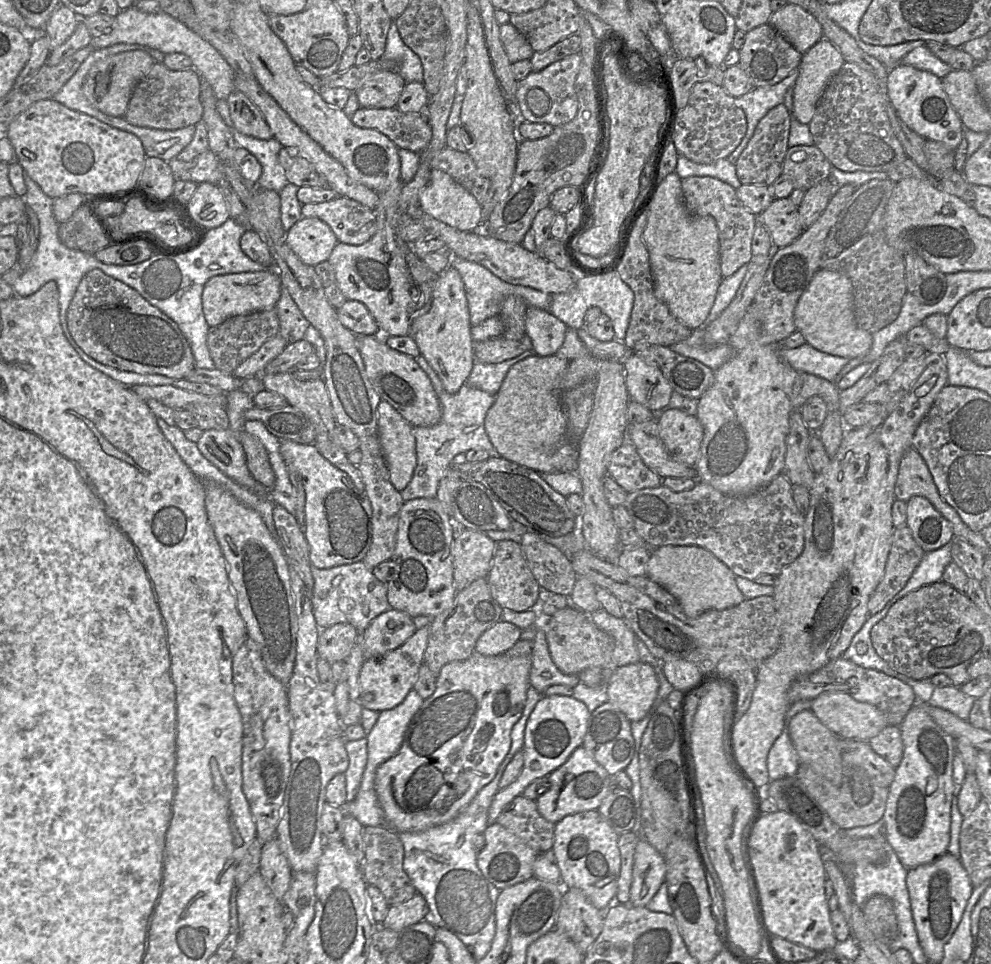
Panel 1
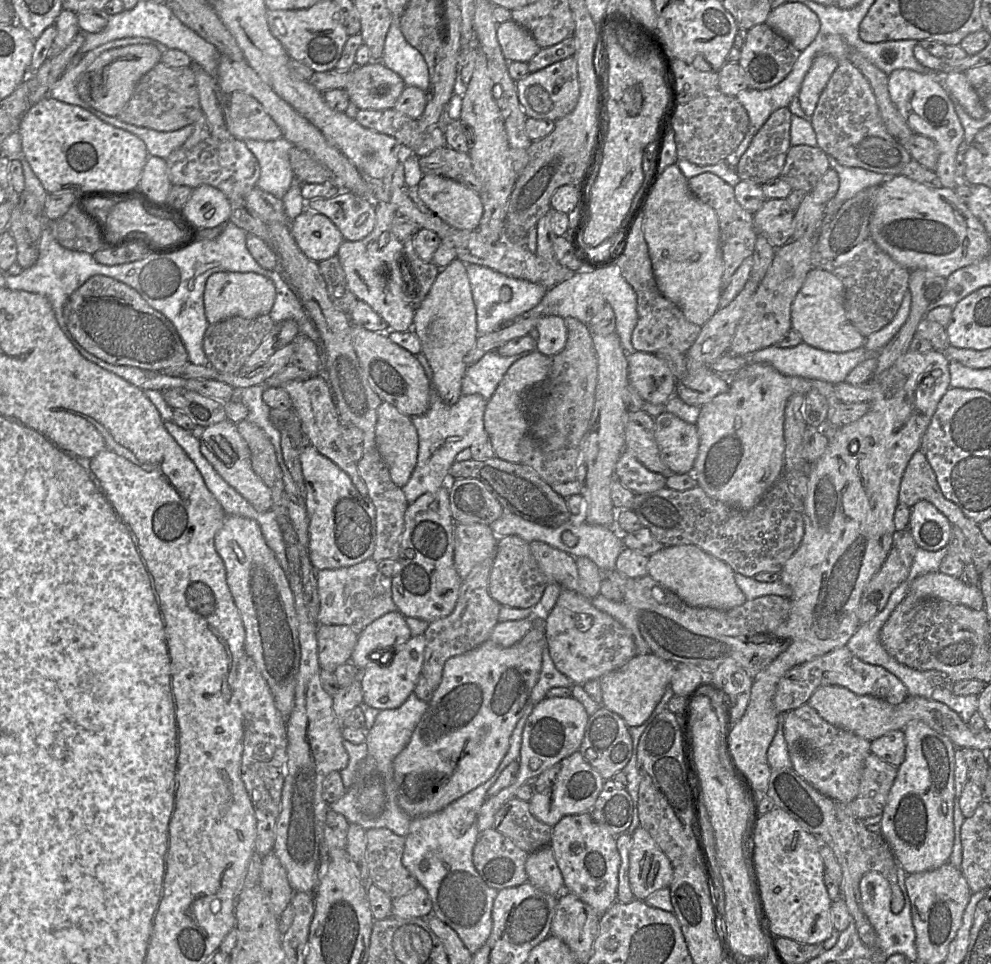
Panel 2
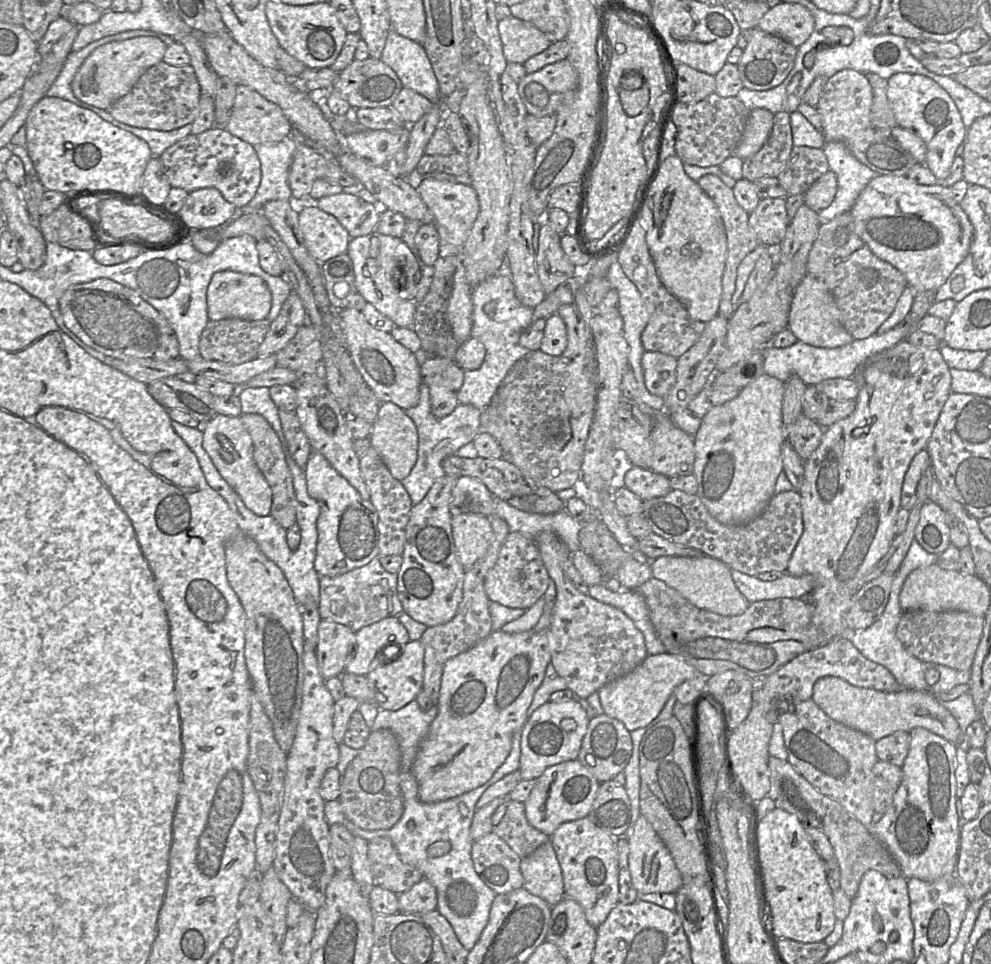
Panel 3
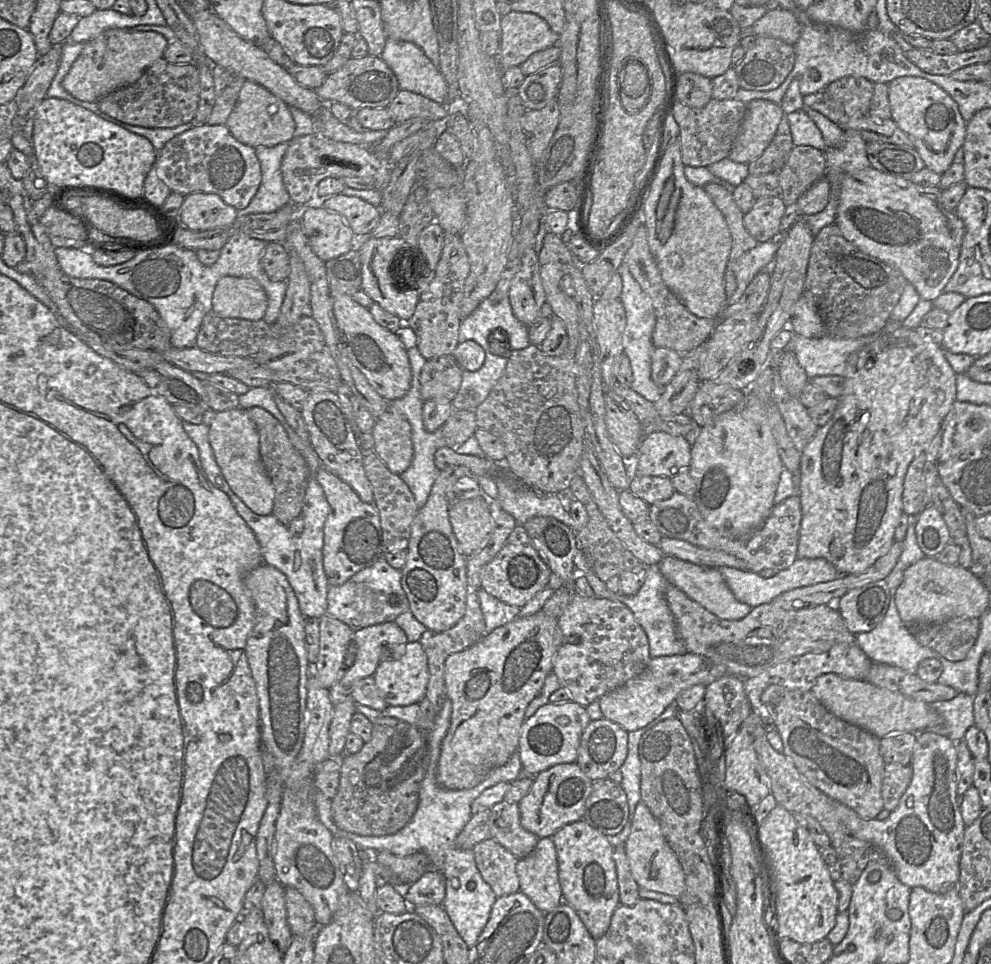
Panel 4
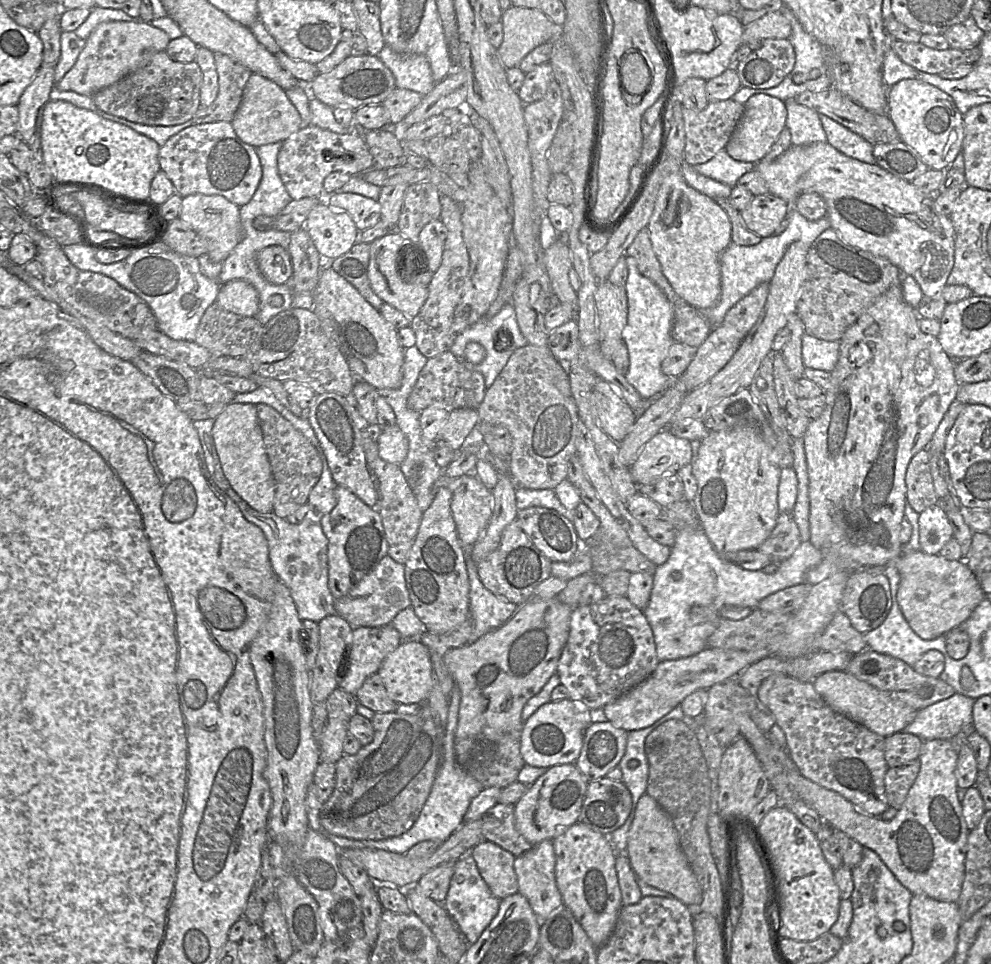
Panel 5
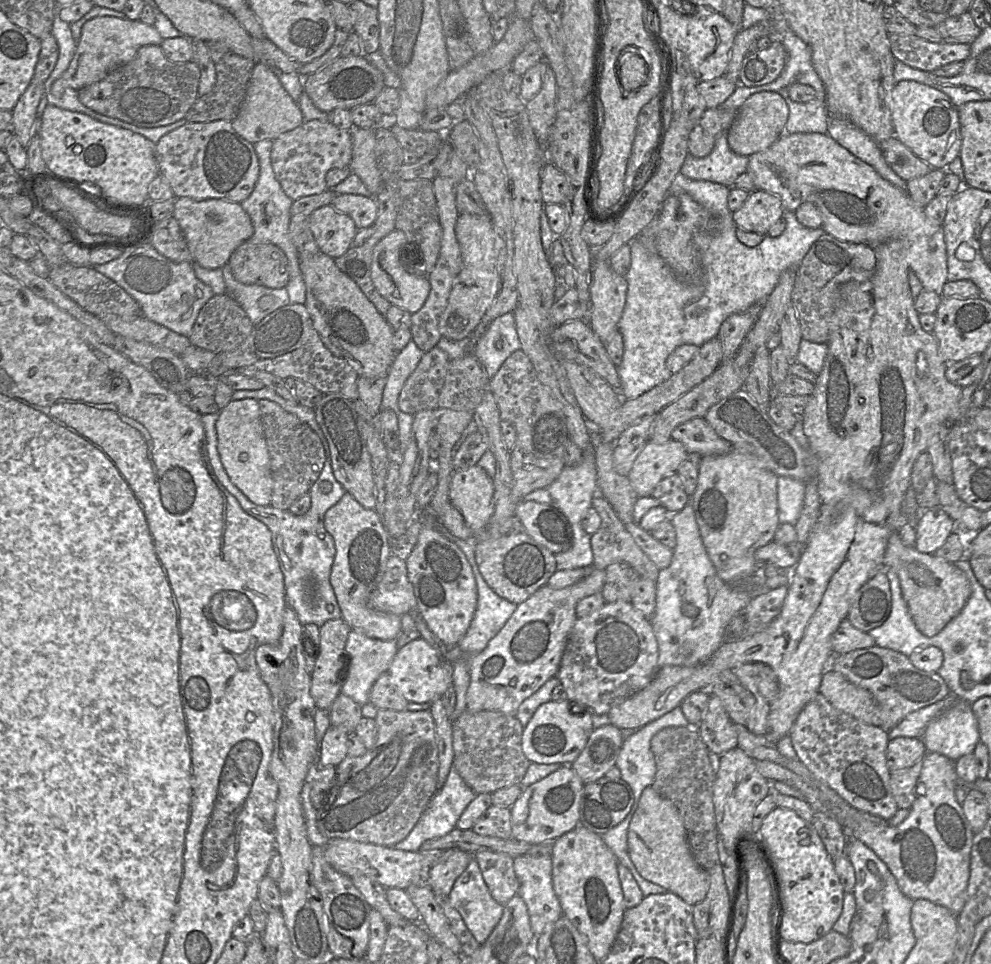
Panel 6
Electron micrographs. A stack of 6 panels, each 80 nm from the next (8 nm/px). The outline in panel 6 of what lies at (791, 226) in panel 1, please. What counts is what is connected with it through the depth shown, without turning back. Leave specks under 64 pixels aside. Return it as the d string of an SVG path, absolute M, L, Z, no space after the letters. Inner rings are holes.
M762 189L750 192L741 208L733 212L736 225L743 230L768 235L769 229L783 217L781 199Z

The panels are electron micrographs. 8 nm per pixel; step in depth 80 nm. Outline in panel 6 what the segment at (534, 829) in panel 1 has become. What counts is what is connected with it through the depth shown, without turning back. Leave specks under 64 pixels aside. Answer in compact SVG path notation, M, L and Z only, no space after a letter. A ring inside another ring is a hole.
M491 805L476 821L472 830L483 836L513 839L510 808Z

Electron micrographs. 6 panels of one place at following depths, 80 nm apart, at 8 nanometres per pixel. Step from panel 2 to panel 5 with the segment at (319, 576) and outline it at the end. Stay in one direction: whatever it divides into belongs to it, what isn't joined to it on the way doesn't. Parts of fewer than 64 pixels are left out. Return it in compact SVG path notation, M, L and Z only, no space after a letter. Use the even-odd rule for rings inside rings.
M388 555L347 595L335 601L336 614L343 617L353 628L391 625L397 614L409 607L411 600L406 586L405 566Z

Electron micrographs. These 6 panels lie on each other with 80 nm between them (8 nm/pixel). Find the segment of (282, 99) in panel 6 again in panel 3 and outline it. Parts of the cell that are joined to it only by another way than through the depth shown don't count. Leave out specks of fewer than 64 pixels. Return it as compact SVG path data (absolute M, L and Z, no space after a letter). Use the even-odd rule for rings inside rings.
M238 85L236 87L234 104L225 129L230 134L251 145L274 144L291 135L292 124L277 104L270 102L261 94L247 86Z

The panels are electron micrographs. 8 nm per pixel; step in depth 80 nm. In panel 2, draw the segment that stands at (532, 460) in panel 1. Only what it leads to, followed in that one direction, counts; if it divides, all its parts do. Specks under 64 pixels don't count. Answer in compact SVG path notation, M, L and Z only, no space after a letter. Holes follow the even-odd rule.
M538 351L514 362L504 374L492 397L487 401L484 412L484 427L494 453L500 459L511 463L521 463L519 442L527 429L527 417L523 409L527 392L541 387L546 381L552 362L552 356Z

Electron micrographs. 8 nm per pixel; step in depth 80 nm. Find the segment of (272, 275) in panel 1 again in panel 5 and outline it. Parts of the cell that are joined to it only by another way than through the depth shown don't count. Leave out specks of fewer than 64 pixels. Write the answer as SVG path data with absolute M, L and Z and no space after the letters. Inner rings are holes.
M236 279L223 283L216 301L225 310L245 317L255 317L259 310L259 294L247 281Z

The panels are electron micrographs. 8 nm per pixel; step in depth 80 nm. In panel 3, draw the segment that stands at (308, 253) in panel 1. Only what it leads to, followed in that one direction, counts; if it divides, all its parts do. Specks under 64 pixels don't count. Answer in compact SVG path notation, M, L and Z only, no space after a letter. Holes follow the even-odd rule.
M318 206L304 207L298 213L299 229L310 255L320 263L344 254L352 239L333 215Z

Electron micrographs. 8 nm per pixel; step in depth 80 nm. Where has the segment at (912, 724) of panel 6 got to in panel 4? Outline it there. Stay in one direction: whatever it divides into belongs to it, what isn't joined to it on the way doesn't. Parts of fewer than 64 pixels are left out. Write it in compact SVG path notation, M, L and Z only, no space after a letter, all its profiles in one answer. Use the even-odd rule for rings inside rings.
M958 693L948 701L936 701L931 707L942 719L942 725L934 732L947 736L954 742L963 740L966 731L974 725L974 696Z

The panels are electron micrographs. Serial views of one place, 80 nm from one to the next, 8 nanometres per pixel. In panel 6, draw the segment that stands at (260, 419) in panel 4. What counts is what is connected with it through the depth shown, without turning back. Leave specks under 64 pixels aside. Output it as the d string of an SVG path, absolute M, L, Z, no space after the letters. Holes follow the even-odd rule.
M261 399L258 404L273 479L270 505L280 510L289 510L296 500L309 493L319 478L326 460L325 450L320 437L295 414L268 399Z

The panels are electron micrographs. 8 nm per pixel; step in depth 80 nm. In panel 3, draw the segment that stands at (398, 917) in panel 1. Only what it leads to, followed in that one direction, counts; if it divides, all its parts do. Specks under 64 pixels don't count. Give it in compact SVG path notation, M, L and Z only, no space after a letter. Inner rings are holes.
M423 877L409 890L398 895L399 912L423 914L437 908L437 892L432 883Z

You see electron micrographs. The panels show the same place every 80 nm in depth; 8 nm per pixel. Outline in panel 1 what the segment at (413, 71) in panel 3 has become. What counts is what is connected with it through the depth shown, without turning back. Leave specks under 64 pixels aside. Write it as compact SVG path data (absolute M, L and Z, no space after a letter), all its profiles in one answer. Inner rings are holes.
M395 20L390 25L386 47L381 59L396 62L398 73L406 82L423 82L423 66L419 56L402 40Z

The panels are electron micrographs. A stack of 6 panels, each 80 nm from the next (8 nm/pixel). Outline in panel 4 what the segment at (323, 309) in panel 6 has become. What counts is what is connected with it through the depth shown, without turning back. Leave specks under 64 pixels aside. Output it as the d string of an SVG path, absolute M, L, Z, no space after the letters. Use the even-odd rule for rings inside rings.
M346 294L333 297L333 309L345 350L369 384L388 402L404 397L410 389L412 373L407 349L396 334L379 325L368 308Z

